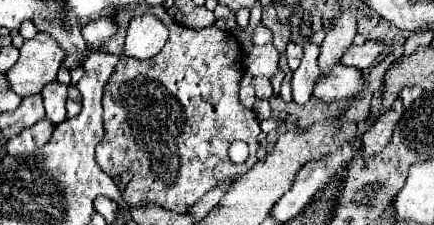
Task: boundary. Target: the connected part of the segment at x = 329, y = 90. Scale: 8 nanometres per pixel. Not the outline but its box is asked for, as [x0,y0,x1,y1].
[313,64,363,102]

